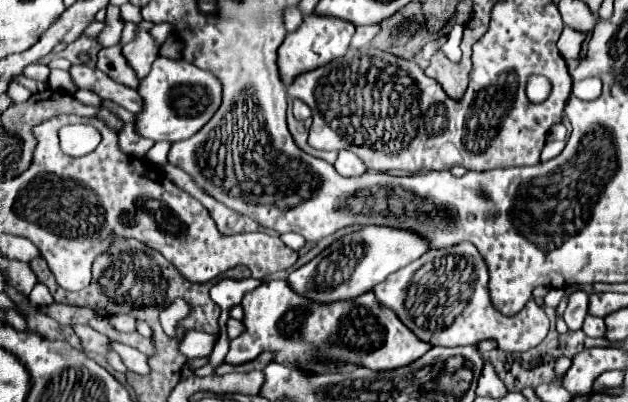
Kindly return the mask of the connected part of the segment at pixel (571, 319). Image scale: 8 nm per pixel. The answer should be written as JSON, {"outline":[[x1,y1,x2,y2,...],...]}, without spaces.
{"outline":[[573,292,569,296,569,304,567,304,567,310,563,314,569,330,579,330,585,316,587,316,587,294,585,292]]}

